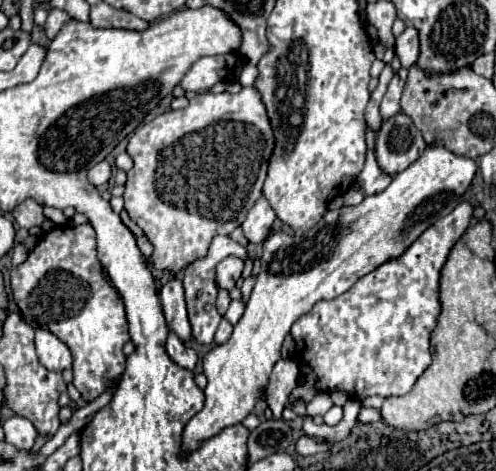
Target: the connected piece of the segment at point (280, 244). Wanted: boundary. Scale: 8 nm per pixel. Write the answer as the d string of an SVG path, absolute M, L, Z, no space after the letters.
M428 147L416 163L412 163L406 171L394 175L392 183L382 193L364 197L360 205L328 211L316 227L312 227L300 237L286 235L284 231L270 233L264 241L262 269L258 273L256 285L252 289L242 319L234 327L232 337L224 345L216 345L204 357L204 375L208 379L208 385L204 389L206 401L204 409L196 413L184 427L180 447L182 455L196 451L204 441L218 435L224 427L242 423L242 419L252 411L252 407L258 401L258 393L254 393L254 389L258 389L258 385L268 385L270 371L274 363L280 359L280 347L286 333L290 333L292 323L300 315L308 313L316 301L334 299L346 293L360 277L368 275L386 261L400 257L430 225L434 225L434 221L438 221L438 217L448 215L462 201L462 195L466 193L468 185L476 175L476 169L478 165L470 157L456 155L446 147Z

